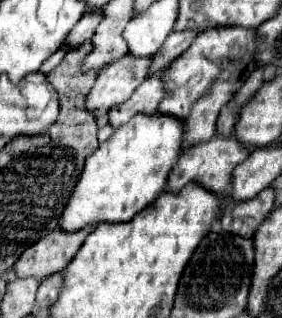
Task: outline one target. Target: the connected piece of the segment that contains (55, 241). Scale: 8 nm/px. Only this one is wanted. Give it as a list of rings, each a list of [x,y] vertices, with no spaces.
[[[90,225],[90,229],[80,229],[78,233],[66,233],[62,229],[54,229],[54,233],[48,233],[22,253],[22,257],[16,261],[18,277],[32,275],[44,279],[50,273],[64,271],[66,265],[70,265],[70,261],[82,247],[88,233],[92,231],[94,225]]]

